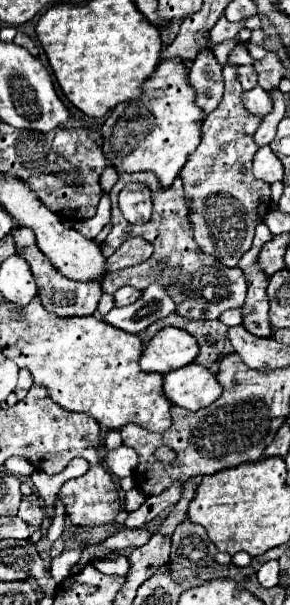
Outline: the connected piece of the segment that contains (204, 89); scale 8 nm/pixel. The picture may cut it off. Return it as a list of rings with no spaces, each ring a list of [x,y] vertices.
[[[203,47],[197,53],[189,71],[189,79],[197,91],[197,105],[207,115],[209,111],[213,111],[213,107],[217,107],[223,95],[223,69],[209,47]]]

